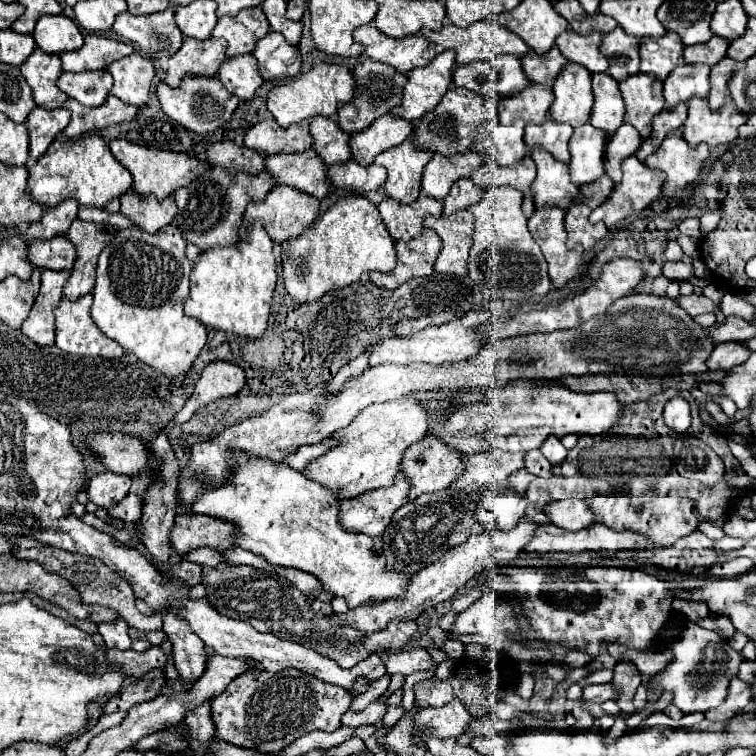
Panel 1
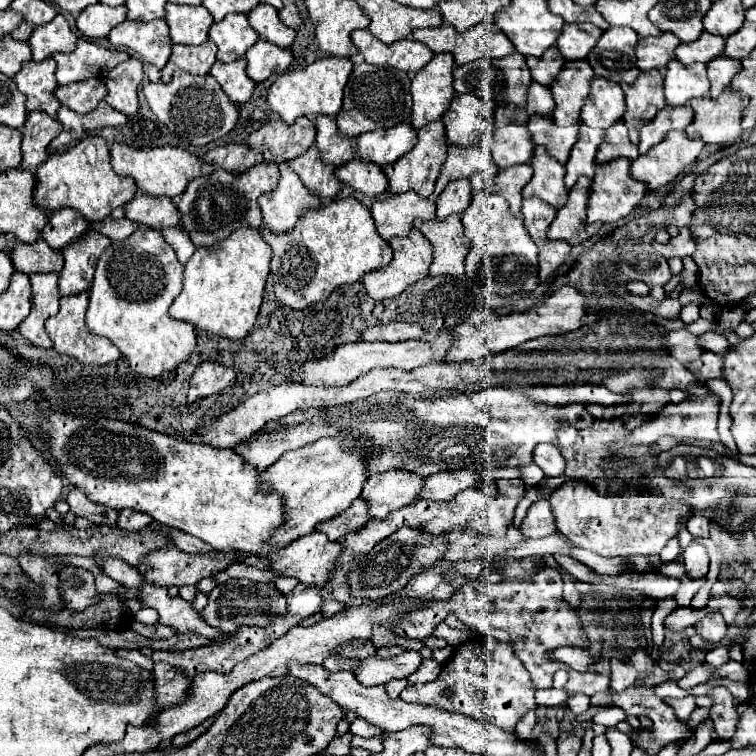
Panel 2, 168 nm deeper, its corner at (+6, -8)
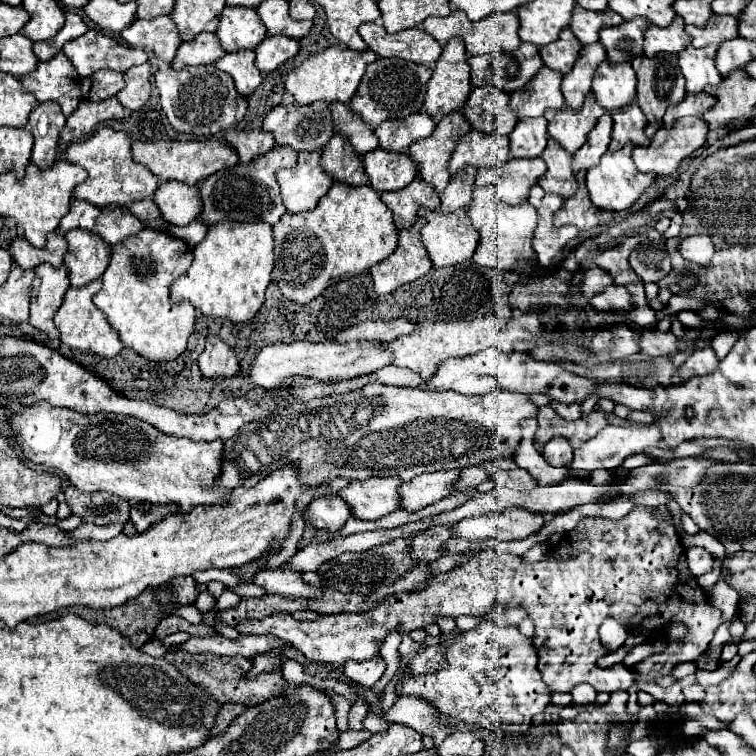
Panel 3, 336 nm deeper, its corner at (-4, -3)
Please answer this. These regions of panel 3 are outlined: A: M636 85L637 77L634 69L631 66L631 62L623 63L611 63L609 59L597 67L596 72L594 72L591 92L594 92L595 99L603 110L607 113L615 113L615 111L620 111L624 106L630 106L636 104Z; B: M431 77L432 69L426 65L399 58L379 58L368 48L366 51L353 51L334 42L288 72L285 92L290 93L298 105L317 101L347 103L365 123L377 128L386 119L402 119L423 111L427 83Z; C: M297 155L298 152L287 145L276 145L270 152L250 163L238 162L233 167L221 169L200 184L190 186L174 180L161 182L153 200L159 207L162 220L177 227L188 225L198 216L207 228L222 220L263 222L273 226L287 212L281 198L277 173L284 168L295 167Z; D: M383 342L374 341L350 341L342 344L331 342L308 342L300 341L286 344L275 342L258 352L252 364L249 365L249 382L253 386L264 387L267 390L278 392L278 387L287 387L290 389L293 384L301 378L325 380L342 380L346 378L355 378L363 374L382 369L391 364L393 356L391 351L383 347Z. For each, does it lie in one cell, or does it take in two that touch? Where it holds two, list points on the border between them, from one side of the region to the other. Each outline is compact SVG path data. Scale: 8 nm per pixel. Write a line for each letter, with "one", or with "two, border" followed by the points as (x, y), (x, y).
A: one
B: two, border (377, 58), (363, 72), (357, 90), (348, 101), (349, 103)
C: two, border (199, 184), (198, 188), (202, 202), (199, 216)
D: one

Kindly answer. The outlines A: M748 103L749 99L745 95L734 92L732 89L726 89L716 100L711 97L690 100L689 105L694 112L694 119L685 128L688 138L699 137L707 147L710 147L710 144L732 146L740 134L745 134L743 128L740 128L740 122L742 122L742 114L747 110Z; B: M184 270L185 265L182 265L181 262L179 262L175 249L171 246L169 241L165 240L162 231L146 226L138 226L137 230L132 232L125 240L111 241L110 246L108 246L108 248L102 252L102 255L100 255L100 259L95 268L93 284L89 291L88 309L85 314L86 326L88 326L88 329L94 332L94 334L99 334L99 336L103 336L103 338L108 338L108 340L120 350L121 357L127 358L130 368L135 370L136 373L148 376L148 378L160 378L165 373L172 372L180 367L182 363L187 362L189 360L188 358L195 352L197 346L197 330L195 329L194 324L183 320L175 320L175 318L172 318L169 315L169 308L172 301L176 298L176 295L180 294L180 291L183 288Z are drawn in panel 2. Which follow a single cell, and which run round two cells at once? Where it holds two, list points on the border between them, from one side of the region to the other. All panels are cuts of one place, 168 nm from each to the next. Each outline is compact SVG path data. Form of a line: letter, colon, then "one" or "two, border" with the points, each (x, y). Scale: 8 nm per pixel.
A: one
B: one

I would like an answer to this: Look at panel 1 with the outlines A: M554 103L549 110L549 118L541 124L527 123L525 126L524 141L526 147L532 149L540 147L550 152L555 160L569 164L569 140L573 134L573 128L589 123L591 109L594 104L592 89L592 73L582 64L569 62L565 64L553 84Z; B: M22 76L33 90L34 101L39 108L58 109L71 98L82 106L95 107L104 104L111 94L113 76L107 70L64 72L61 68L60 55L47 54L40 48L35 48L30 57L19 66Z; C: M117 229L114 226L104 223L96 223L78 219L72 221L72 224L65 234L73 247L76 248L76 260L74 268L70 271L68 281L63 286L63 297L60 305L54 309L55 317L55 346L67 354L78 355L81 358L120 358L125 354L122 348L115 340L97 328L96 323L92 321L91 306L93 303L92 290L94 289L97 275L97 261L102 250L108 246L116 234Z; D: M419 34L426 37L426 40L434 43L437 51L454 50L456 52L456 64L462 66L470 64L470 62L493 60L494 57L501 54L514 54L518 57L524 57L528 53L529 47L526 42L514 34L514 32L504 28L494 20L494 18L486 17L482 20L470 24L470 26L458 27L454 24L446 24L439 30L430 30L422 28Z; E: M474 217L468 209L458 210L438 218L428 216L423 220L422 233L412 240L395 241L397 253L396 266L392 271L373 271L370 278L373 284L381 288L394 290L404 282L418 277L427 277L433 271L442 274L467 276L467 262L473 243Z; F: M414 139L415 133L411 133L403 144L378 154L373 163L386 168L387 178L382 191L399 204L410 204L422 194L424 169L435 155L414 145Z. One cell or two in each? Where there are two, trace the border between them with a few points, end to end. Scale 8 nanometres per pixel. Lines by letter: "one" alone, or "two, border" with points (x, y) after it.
A: two, border (549, 118), (569, 123), (573, 127)
B: two, border (62, 71), (57, 77), (55, 84), (69, 96)
C: two, border (90, 294), (85, 293), (72, 300), (63, 297)
D: one
E: two, border (423, 227), (429, 227), (441, 242), (439, 253), (432, 265), (433, 270)
F: one

